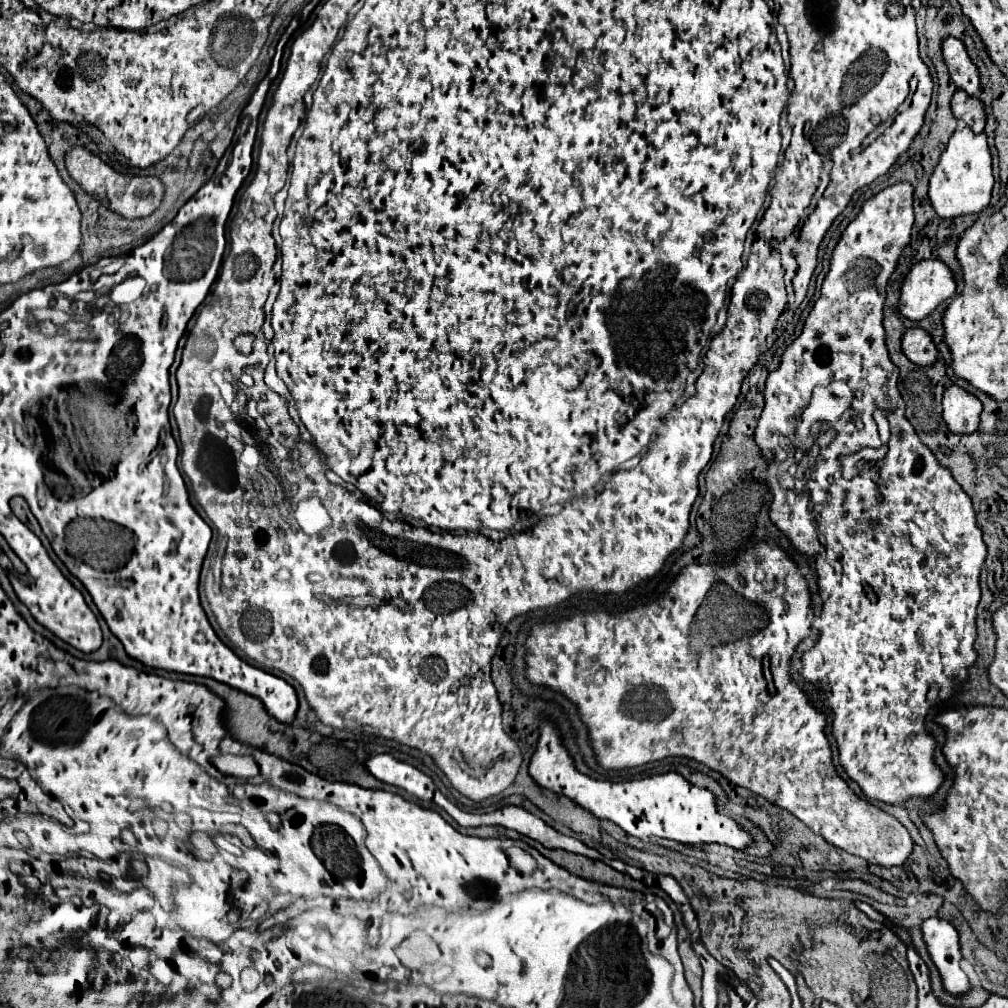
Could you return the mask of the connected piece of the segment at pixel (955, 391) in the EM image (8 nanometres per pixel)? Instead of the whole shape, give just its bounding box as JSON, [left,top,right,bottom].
[944,386,982,434]

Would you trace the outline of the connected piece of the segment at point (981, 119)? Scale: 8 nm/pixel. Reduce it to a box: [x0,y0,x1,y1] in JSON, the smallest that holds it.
[952,90,986,134]

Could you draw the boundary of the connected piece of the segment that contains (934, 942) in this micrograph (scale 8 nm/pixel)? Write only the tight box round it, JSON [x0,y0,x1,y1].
[922,918,970,994]

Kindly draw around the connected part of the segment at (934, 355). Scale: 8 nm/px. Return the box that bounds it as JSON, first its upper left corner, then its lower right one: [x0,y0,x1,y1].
[902,328,938,366]

